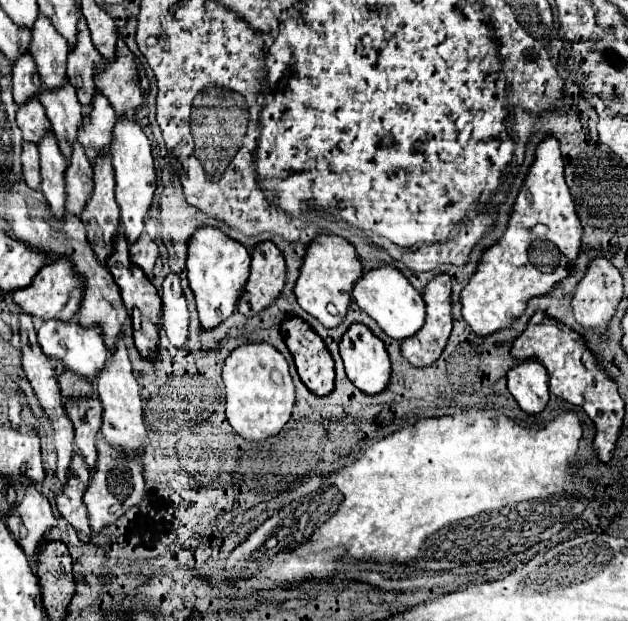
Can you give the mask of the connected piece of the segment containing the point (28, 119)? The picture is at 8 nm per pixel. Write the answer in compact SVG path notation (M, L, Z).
M36 97L18 105L16 121L18 121L18 127L22 129L24 141L32 141L32 143L38 143L42 133L50 129L50 121L46 121L42 103Z

